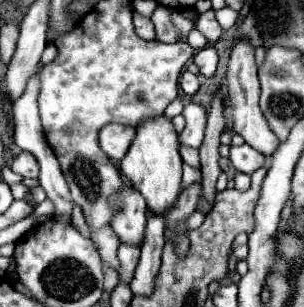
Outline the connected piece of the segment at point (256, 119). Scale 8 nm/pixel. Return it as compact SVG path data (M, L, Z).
M235 39L225 83L229 89L229 105L233 109L231 119L233 119L235 133L239 133L245 139L245 143L251 145L255 151L259 151L265 157L271 157L275 153L275 149L279 147L279 141L275 139L275 133L271 133L271 129L265 123L265 117L259 109L259 81L257 81L257 65L255 65L255 47L249 41Z

